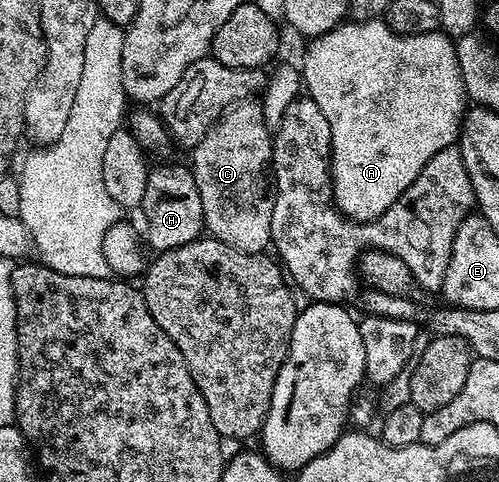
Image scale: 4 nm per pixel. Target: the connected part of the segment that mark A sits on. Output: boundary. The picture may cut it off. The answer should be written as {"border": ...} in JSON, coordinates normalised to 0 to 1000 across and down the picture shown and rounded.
{"border":[[[766,37],[727,39],[721,44],[689,44],[679,54],[669,56],[659,68],[625,79],[615,98],[615,108],[607,114],[603,129],[603,172],[613,195],[643,224],[643,234],[651,234],[651,251],[659,251],[659,276],[663,278],[663,398],[671,411],[671,432],[695,454],[705,454],[709,463],[743,463],[772,434],[790,425],[804,400],[836,376],[844,351],[884,309],[906,303],[920,284],[920,257],[926,255],[932,237],[932,191],[924,168],[924,143],[916,135],[916,110],[904,75],[890,71],[886,62],[868,68],[844,68],[842,73],[798,73],[780,60]]]}

